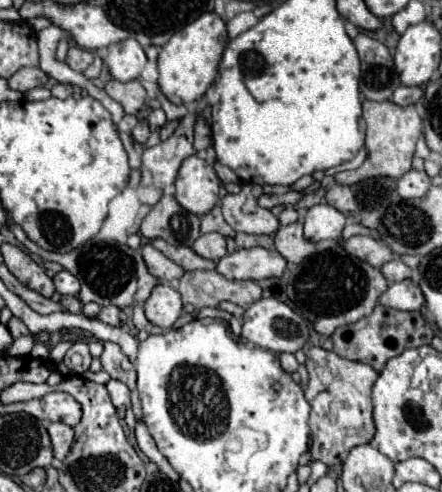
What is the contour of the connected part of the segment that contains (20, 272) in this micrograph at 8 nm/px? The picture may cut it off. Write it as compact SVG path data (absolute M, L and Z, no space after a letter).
M9 243L1 245L1 253L3 253L3 259L5 259L5 265L19 279L21 285L41 293L43 297L51 297L55 293L53 279L45 275L45 269L39 267L31 259L29 253L25 253L17 245L9 245Z

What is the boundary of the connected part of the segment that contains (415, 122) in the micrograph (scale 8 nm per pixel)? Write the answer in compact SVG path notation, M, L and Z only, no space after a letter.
M363 101L363 119L367 123L367 139L365 139L365 151L367 159L361 167L353 171L341 171L335 175L335 181L339 185L353 185L367 177L393 177L399 179L407 171L411 171L411 159L415 153L417 137L421 135L421 119L415 111L415 105L401 107L393 101Z

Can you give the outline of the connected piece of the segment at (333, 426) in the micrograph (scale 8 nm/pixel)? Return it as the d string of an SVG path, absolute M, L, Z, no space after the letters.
M323 347L307 349L305 365L309 371L305 399L311 405L311 461L323 461L327 467L341 465L355 445L369 443L375 435L371 387L377 381L377 371L367 363L343 359Z

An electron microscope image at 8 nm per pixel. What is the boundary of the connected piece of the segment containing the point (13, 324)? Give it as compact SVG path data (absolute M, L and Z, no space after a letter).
M11 317L11 319L9 319L7 329L9 329L9 333L11 333L15 339L21 337L21 335L27 335L27 333L29 333L27 327L25 327L25 323L23 323L21 319L17 319L17 317Z

